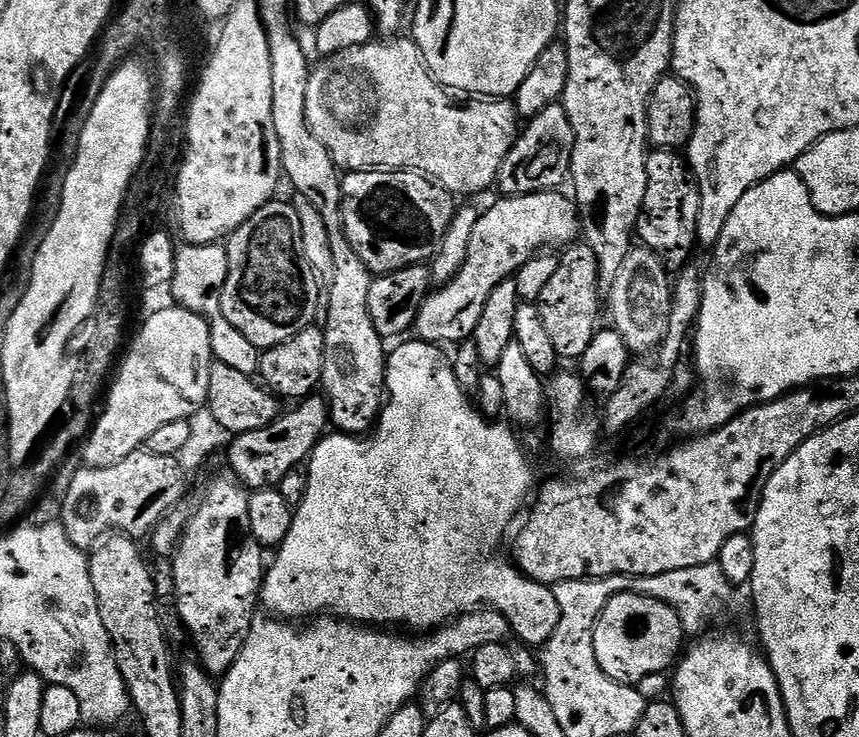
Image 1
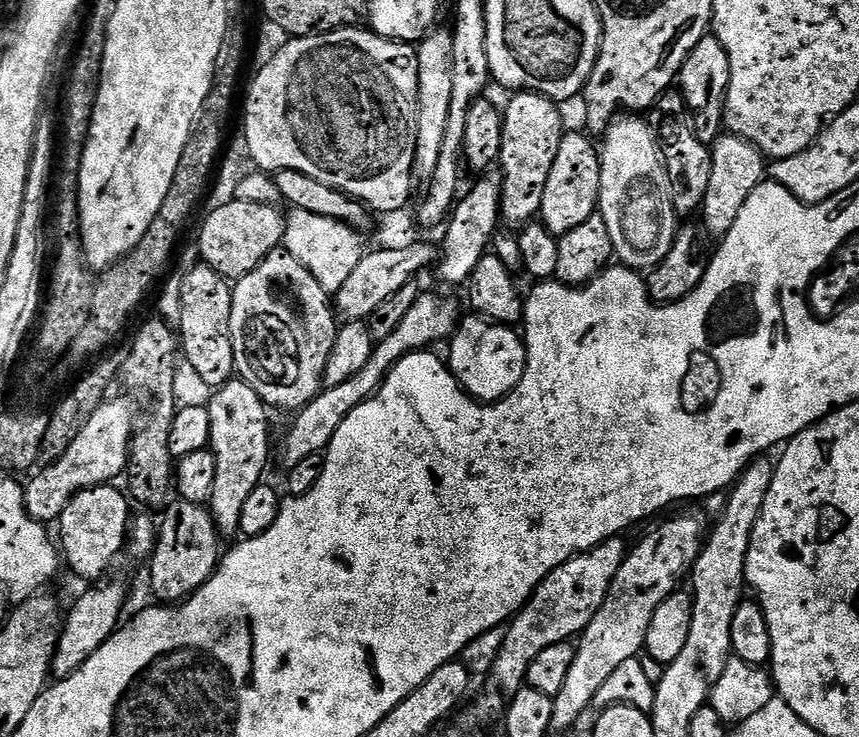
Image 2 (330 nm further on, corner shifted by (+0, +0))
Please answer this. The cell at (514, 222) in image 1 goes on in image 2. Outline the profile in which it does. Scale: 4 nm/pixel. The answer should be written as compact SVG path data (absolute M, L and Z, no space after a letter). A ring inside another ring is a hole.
M421 294L416 297L414 306L406 313L406 318L402 318L402 323L398 325L398 330L390 334L390 338L382 338L373 347L370 354L370 362L354 374L354 378L349 378L347 382L342 382L342 386L333 388L324 388L320 395L314 399L305 408L299 409L292 420L292 425L288 428L288 433L284 436L284 445L280 448L280 460L284 463L285 469L290 469L302 458L319 456L327 449L328 444L334 438L338 426L362 402L366 402L370 397L380 389L380 383L388 375L390 369L402 359L403 356L409 356L411 352L422 352L431 349L432 344L439 340L447 341L452 333L458 327L458 315L456 316L456 304L452 300L443 300L440 296L427 296Z

